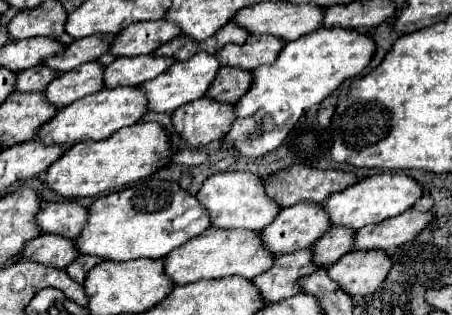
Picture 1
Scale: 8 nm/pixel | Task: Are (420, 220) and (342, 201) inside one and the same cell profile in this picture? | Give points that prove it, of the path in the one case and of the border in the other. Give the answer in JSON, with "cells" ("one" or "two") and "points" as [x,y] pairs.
{"cells":"two","points":[[357,231],[364,226],[368,226],[368,224],[379,224],[388,218],[395,218],[405,211],[413,209]]}

